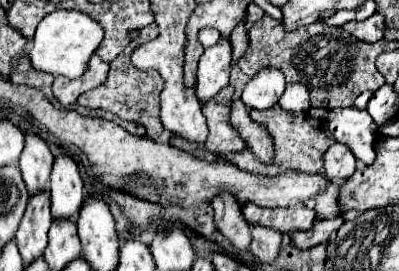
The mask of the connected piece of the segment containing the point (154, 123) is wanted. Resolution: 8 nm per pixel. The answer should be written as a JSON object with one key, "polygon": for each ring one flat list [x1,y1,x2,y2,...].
{"polygon":[[155,22,140,29,140,36,126,46,122,54,118,54,110,62,108,80,102,86,98,86,96,90,90,90,90,92,84,92,84,94,78,96,78,104,80,106,108,110,108,112,112,112,112,114,116,114,116,116,120,116,124,120,140,120,146,126,146,136,150,140,158,140,160,134,164,132,164,127,160,120,160,93,164,88,164,80,154,72,142,72,142,70,130,66,130,52,136,46,156,38,158,33,159,29]]}

